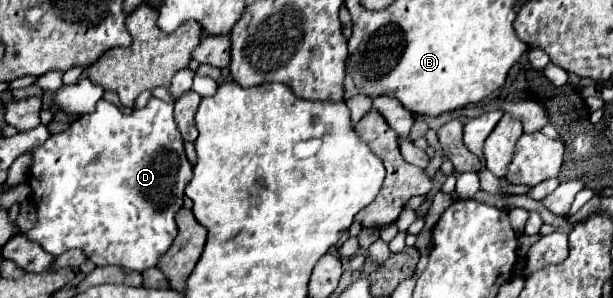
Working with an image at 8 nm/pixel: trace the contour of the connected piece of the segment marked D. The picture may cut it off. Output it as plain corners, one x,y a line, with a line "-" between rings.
152,97
148,101
148,105
144,109
134,109
130,115
124,115
116,105
100,99
94,113
88,113
88,115
82,115
78,117
66,131
58,133
58,135
50,135
48,141
36,149
32,149
32,167
30,167
30,187
32,187
32,197
36,197
36,223
30,231
26,231
24,235
32,241
32,243
38,243
44,251
52,253
54,257
70,251
70,249
82,249
90,261
94,261
96,265
116,265
116,267
122,267
122,269
132,269
132,271
144,271
144,269
150,269
150,267
156,267
160,257
170,249
174,237
176,237
176,213
180,211
182,207
182,199
184,199
184,189
186,185
190,183
192,179
192,165
188,163
186,159
186,153
184,153
184,141
180,137
180,131
174,123
174,105
172,103
166,103
162,99
156,99

